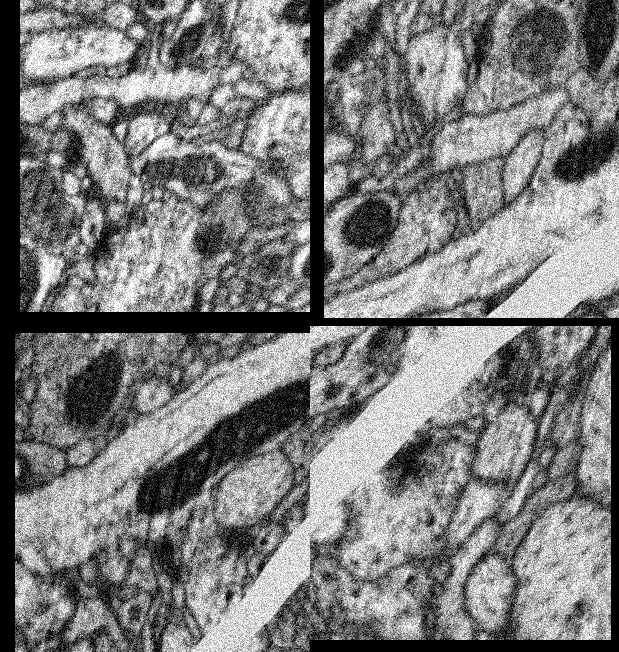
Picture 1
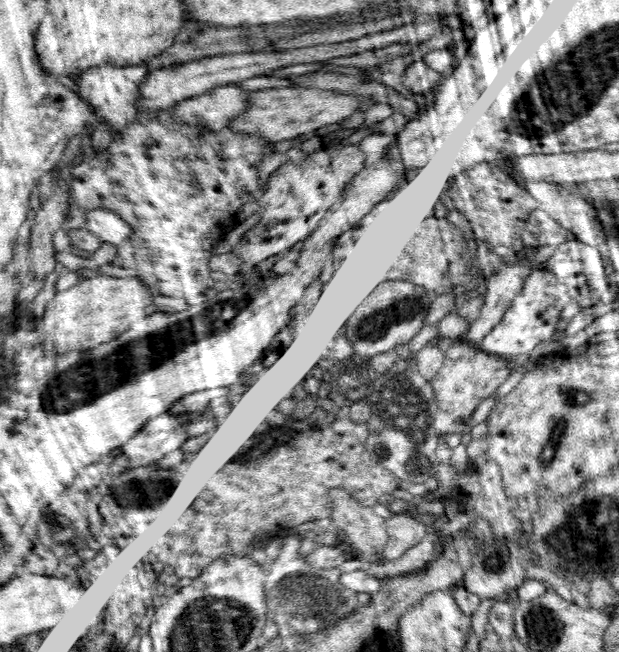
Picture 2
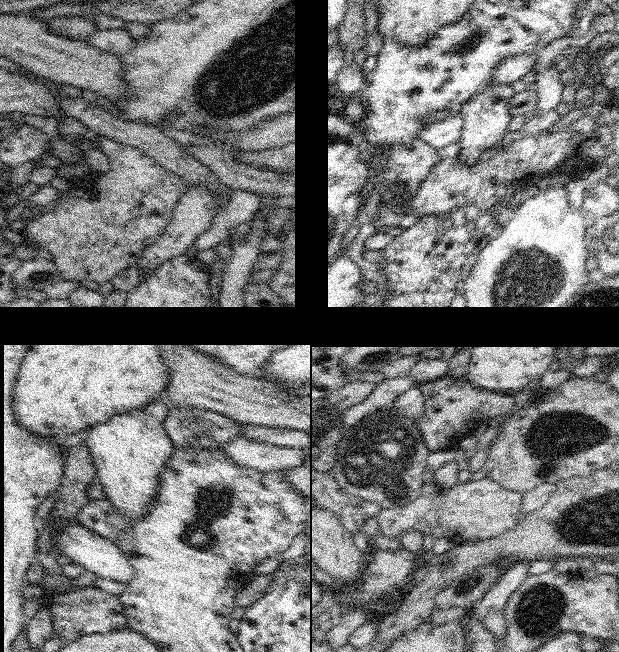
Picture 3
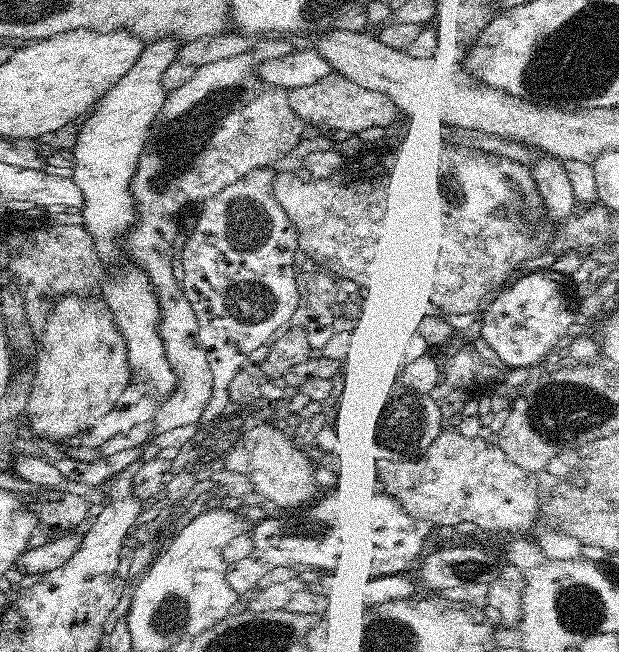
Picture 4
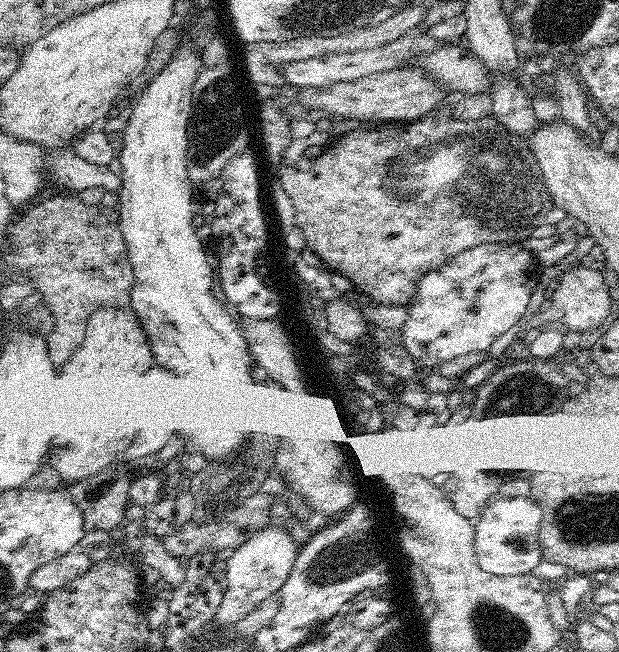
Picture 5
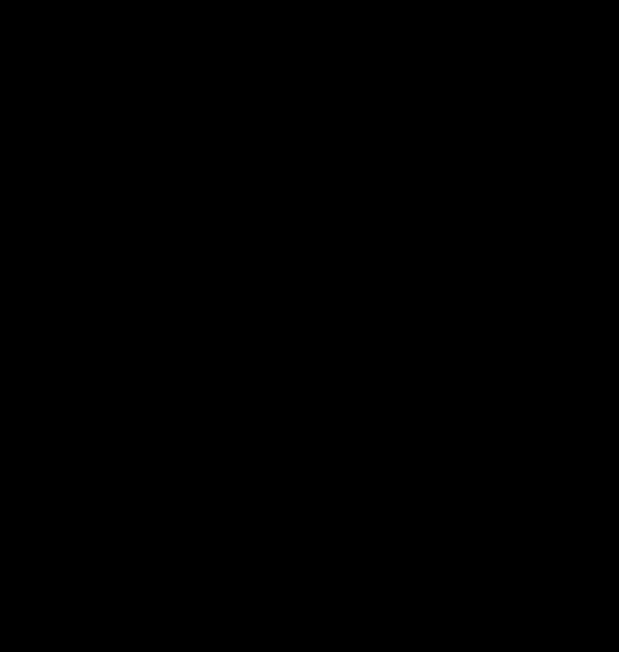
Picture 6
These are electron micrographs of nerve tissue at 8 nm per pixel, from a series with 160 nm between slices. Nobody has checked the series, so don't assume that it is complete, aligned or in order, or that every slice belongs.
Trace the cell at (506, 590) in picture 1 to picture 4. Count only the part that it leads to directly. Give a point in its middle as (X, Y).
(112, 133)

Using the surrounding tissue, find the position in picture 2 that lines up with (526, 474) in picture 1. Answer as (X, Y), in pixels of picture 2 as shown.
(211, 85)

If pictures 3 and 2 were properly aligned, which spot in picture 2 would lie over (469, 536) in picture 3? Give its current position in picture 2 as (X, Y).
(478, 522)

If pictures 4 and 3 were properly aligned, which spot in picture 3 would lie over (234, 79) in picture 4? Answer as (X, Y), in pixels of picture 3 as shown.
(254, 459)

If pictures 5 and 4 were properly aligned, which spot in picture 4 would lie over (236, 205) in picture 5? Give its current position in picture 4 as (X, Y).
(200, 235)

